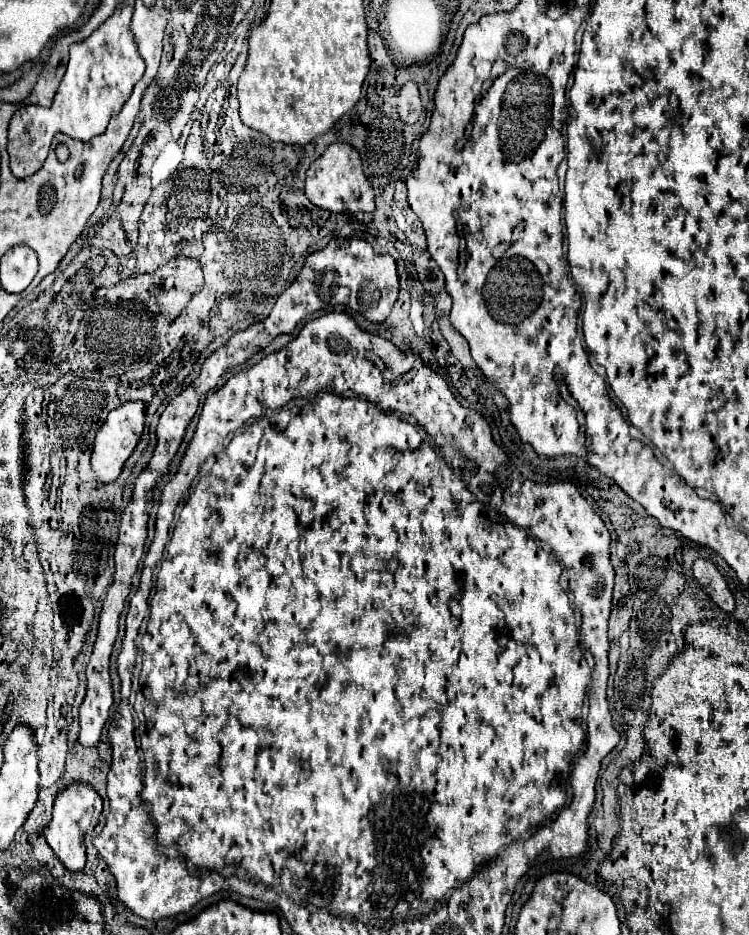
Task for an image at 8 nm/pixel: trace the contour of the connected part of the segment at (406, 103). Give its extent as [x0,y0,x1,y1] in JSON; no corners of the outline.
[399,83,423,125]

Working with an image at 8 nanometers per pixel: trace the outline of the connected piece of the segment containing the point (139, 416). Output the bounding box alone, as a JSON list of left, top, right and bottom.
[91,401,145,483]

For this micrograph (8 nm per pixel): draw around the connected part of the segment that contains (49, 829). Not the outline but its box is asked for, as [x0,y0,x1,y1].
[45,781,103,871]

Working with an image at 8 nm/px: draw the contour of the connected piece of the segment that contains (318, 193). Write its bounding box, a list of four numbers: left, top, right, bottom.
[305,143,375,213]

